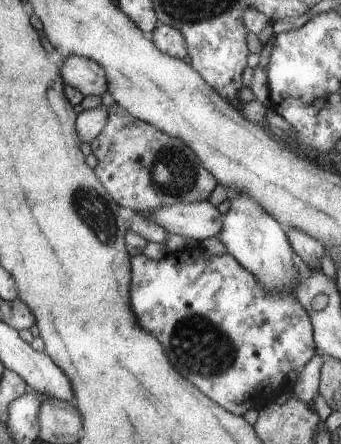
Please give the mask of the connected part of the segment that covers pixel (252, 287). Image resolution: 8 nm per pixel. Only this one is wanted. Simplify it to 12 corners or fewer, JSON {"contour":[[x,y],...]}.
{"contour":[[229,253],[130,257],[171,365],[242,417],[314,355],[292,291]]}

